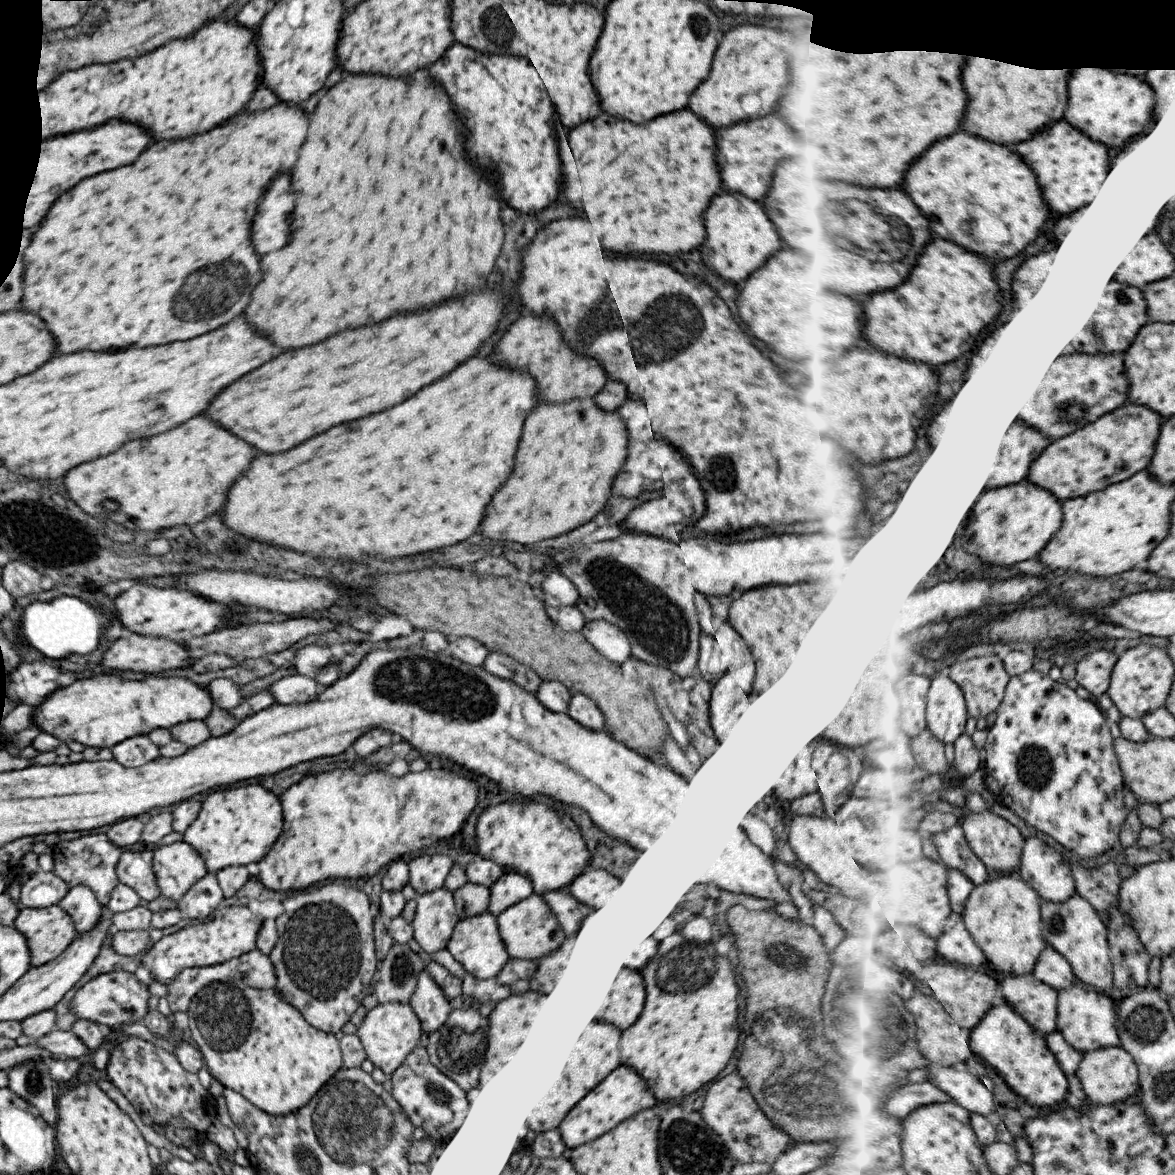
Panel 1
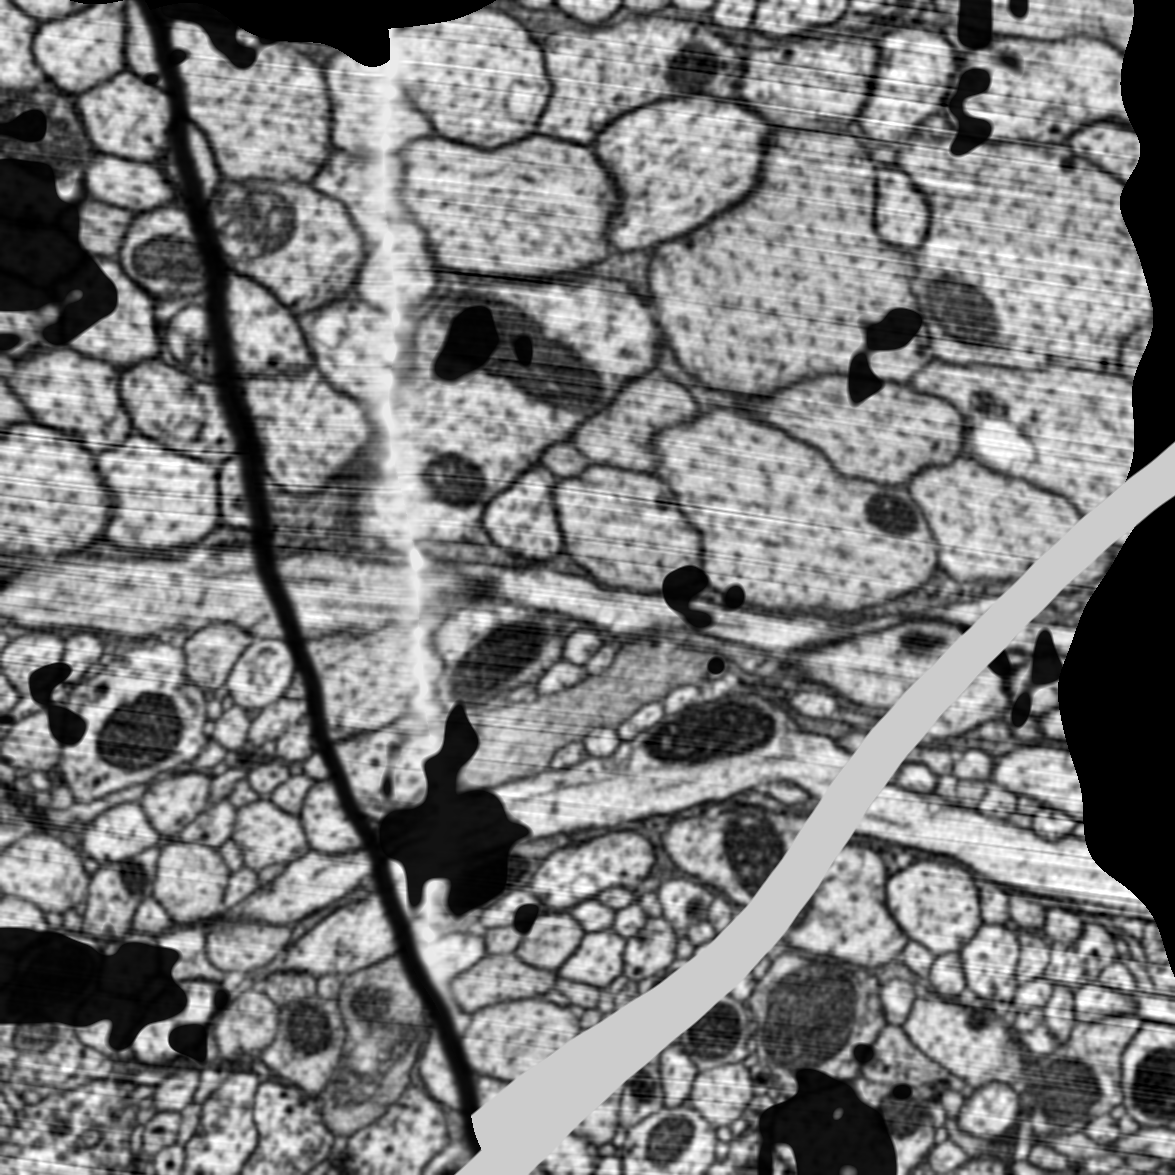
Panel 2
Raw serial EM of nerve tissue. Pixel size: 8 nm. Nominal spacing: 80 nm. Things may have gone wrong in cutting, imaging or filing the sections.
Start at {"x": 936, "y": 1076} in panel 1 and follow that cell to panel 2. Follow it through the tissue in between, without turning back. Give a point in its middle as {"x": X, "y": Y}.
{"x": 176, "y": 1093}

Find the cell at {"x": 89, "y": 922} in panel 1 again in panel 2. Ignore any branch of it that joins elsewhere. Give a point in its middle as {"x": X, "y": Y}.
{"x": 1092, "y": 1002}

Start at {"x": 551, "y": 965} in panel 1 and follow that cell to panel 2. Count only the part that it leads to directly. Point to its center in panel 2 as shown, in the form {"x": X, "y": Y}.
{"x": 497, "y": 979}

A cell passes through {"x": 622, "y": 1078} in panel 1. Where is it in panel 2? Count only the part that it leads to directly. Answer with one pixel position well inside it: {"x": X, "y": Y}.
{"x": 571, "y": 1160}

